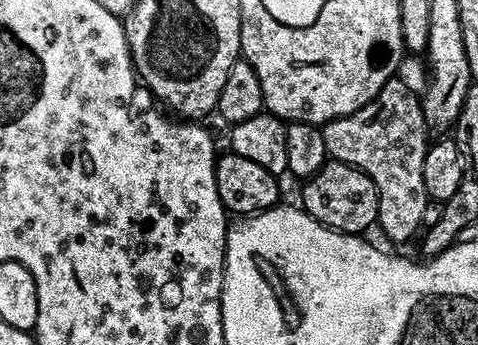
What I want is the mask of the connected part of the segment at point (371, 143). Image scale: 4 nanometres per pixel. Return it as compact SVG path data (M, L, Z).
M393 78L385 82L379 93L368 104L361 106L361 110L353 110L353 114L322 125L328 157L345 162L373 178L373 186L377 186L379 195L377 228L391 240L407 240L410 236L420 235L425 218L425 206L429 199L423 173L425 154L429 147L429 139L427 140L429 125L423 113L420 93L418 91L415 93L405 81L399 79Z

